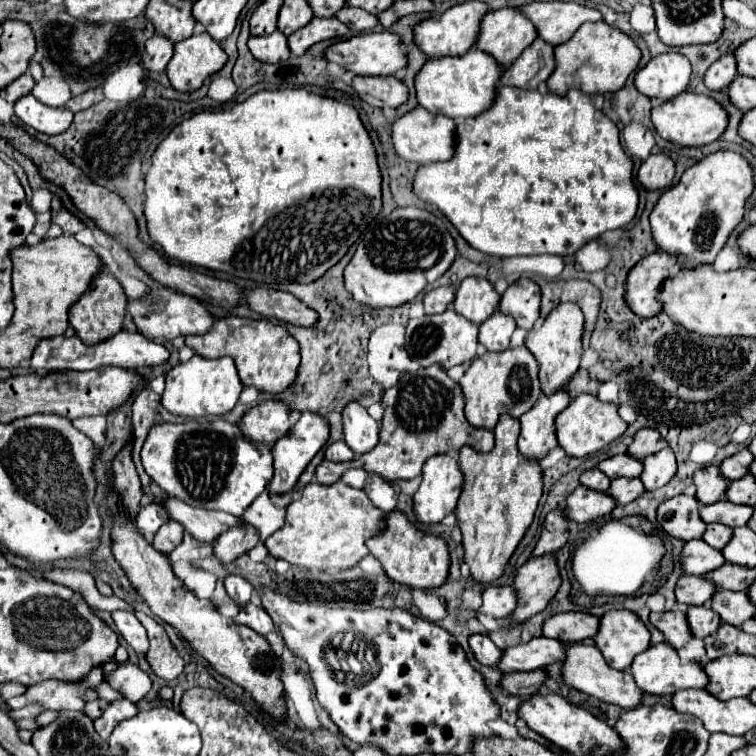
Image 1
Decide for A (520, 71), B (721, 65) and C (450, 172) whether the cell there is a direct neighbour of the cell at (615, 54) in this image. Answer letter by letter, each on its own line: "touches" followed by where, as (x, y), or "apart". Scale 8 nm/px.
A: touches (555, 64)
B: apart
C: touches (570, 90)

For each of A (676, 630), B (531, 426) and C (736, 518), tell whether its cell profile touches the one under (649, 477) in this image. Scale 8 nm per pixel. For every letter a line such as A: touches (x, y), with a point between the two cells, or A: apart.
A: apart
B: apart
C: apart

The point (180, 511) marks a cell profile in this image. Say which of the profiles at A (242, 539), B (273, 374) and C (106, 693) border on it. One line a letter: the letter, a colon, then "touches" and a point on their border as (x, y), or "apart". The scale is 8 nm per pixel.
A: touches (229, 528)
B: apart
C: apart

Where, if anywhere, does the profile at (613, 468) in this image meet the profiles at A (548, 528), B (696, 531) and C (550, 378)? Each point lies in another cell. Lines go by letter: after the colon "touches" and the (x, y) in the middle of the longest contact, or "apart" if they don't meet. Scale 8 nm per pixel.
A: apart
B: apart
C: apart

